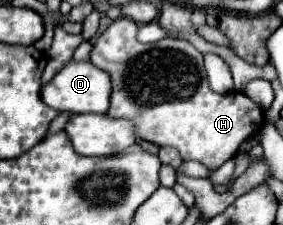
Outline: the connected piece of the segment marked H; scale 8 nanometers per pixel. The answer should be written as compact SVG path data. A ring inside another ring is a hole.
M116 19L98 37L90 53L90 63L106 71L112 79L108 115L132 121L136 137L158 147L174 147L184 161L196 159L208 169L218 169L224 161L236 155L242 141L260 129L264 123L264 113L260 117L262 109L244 93L232 91L218 95L210 91L202 53L198 51L196 55L196 49L188 41L166 37L152 45L144 45L136 39L136 29L138 25L132 19Z

